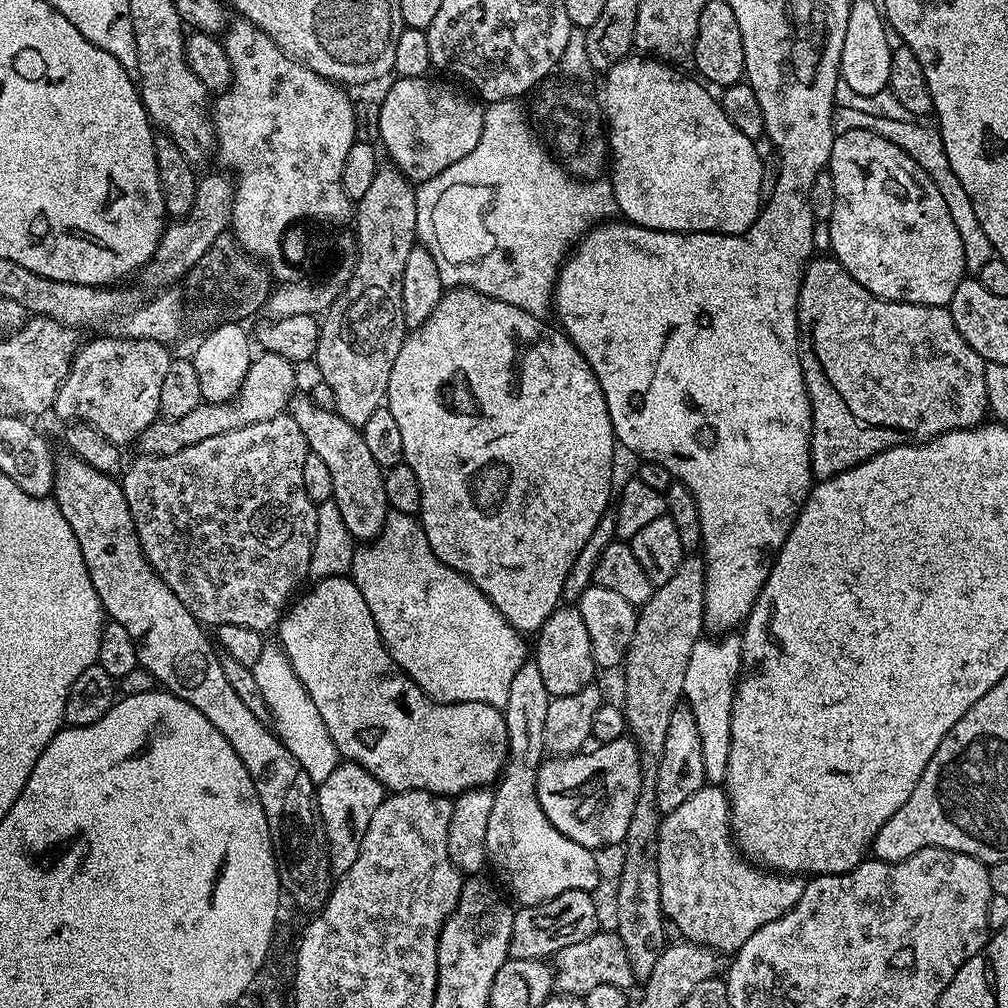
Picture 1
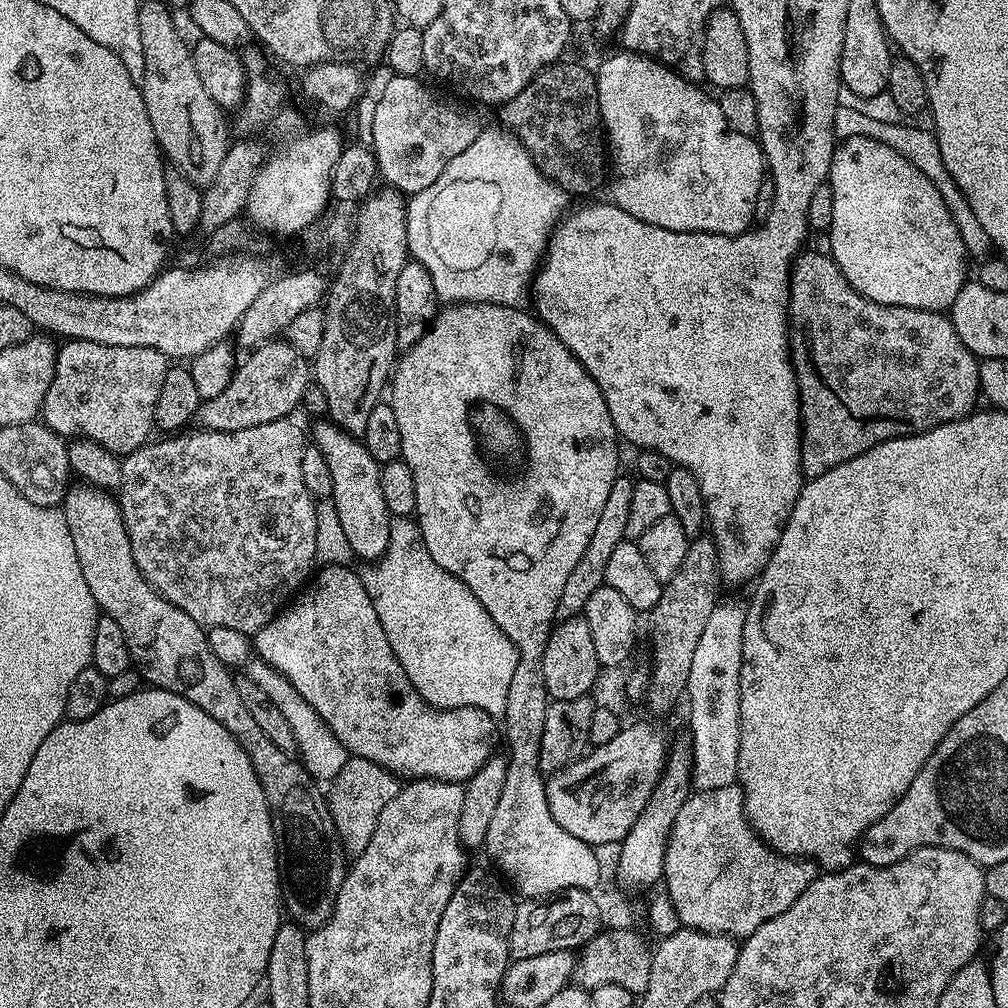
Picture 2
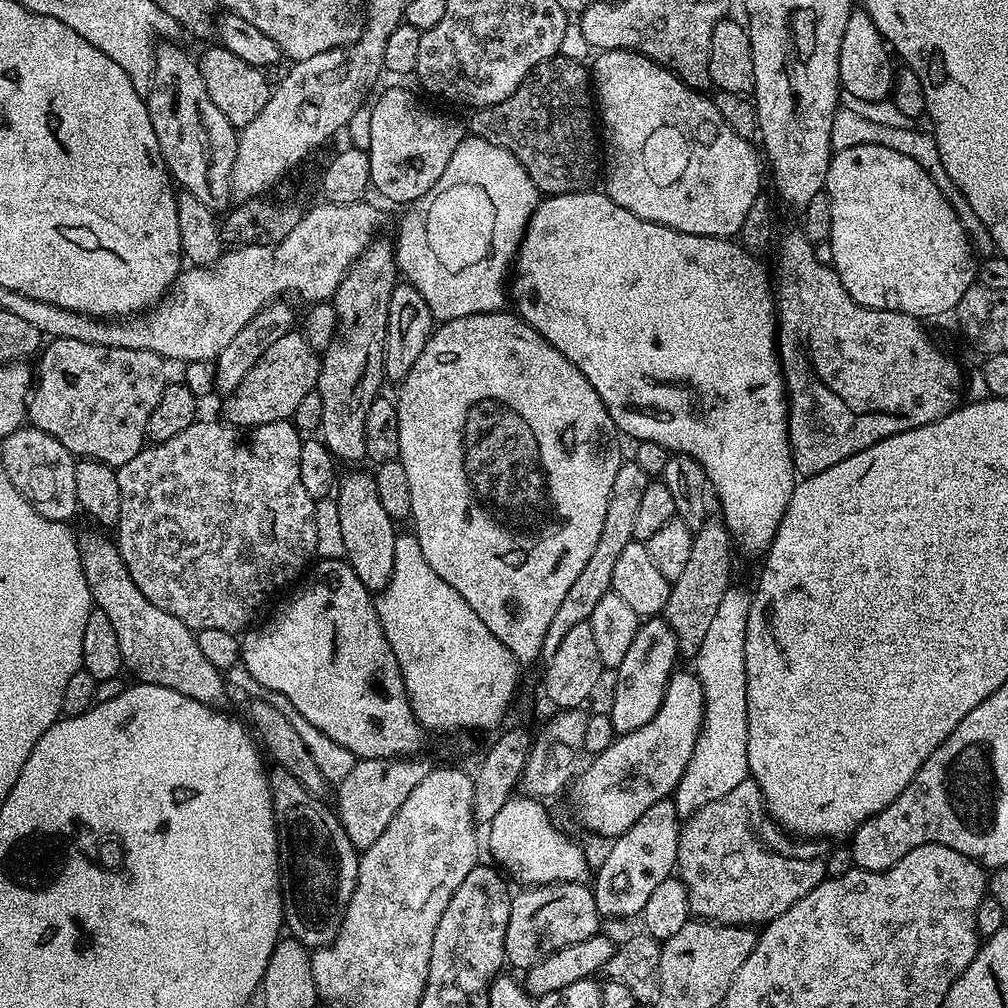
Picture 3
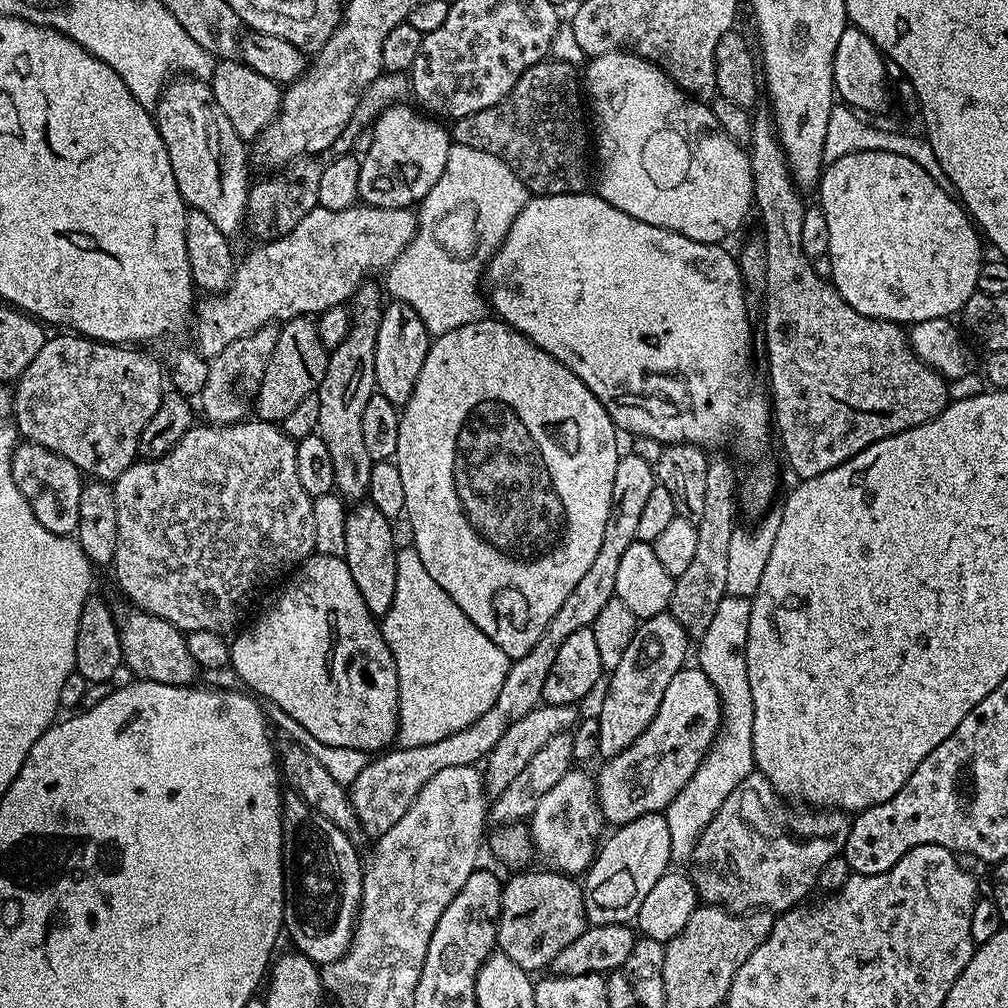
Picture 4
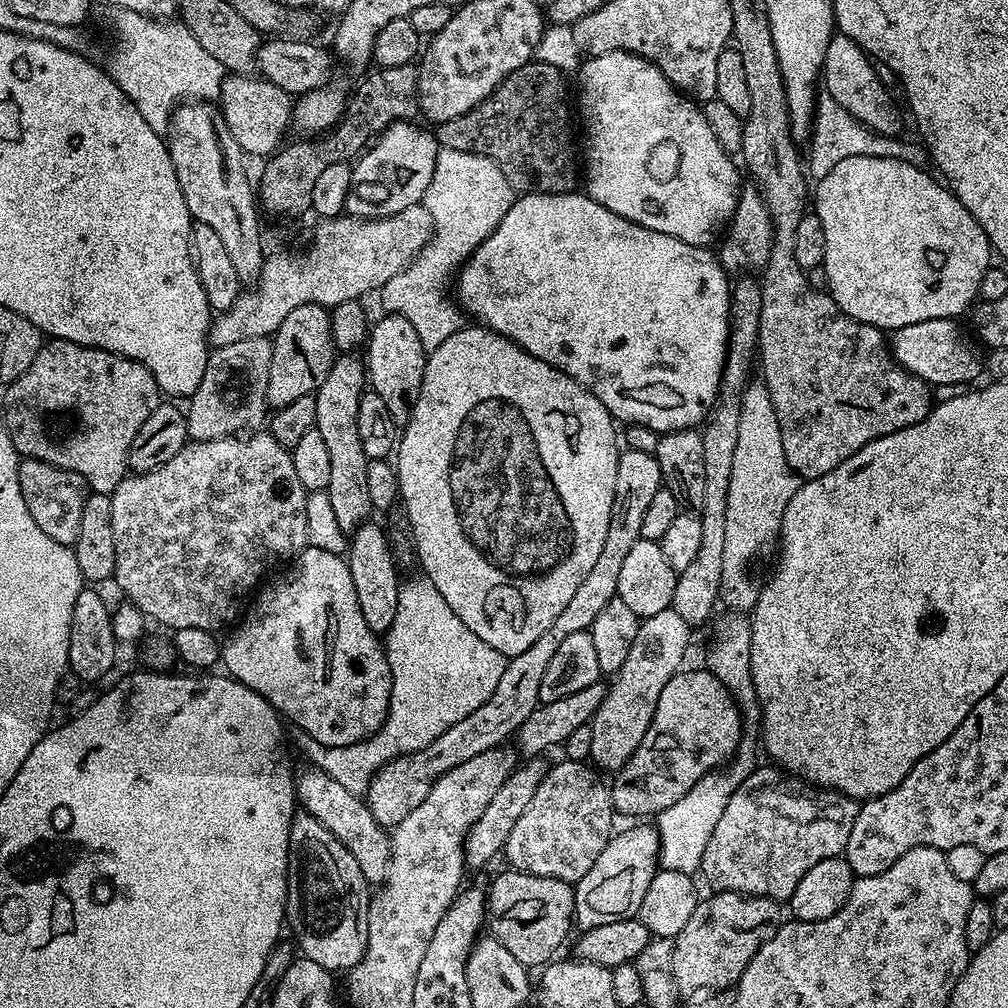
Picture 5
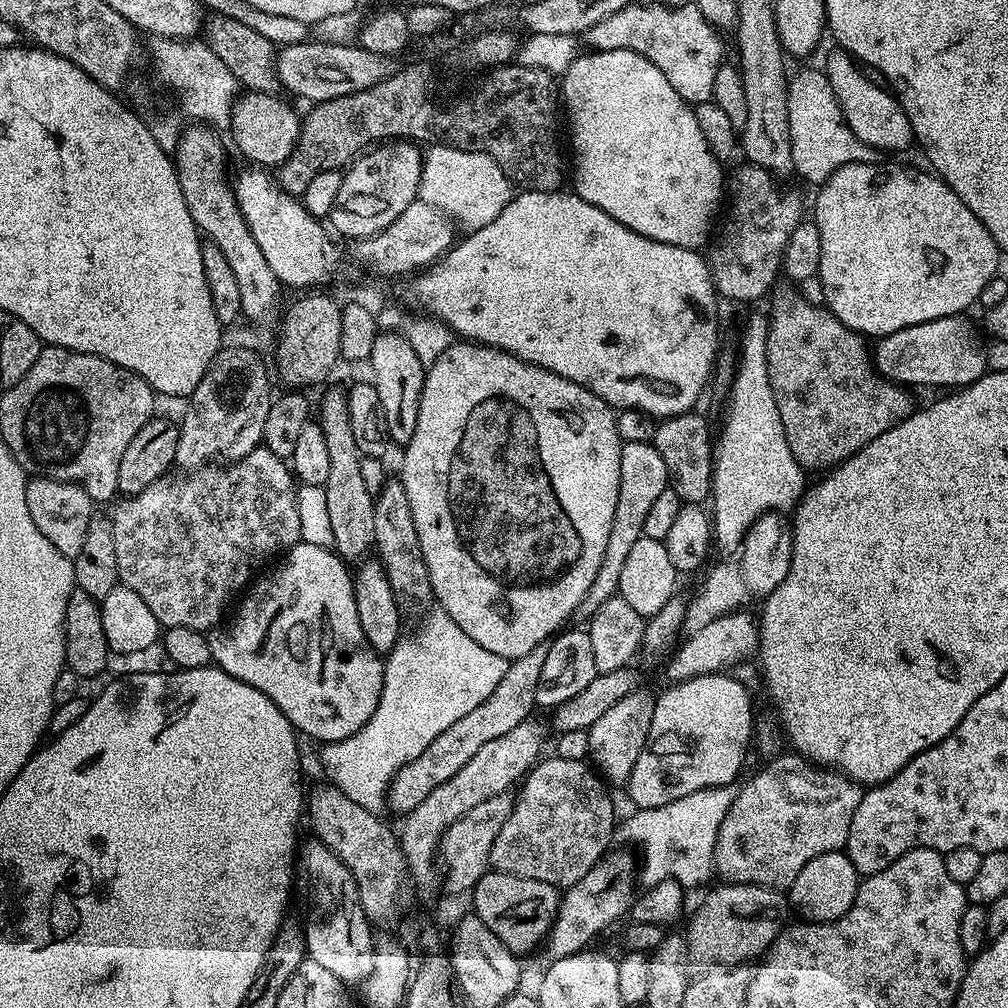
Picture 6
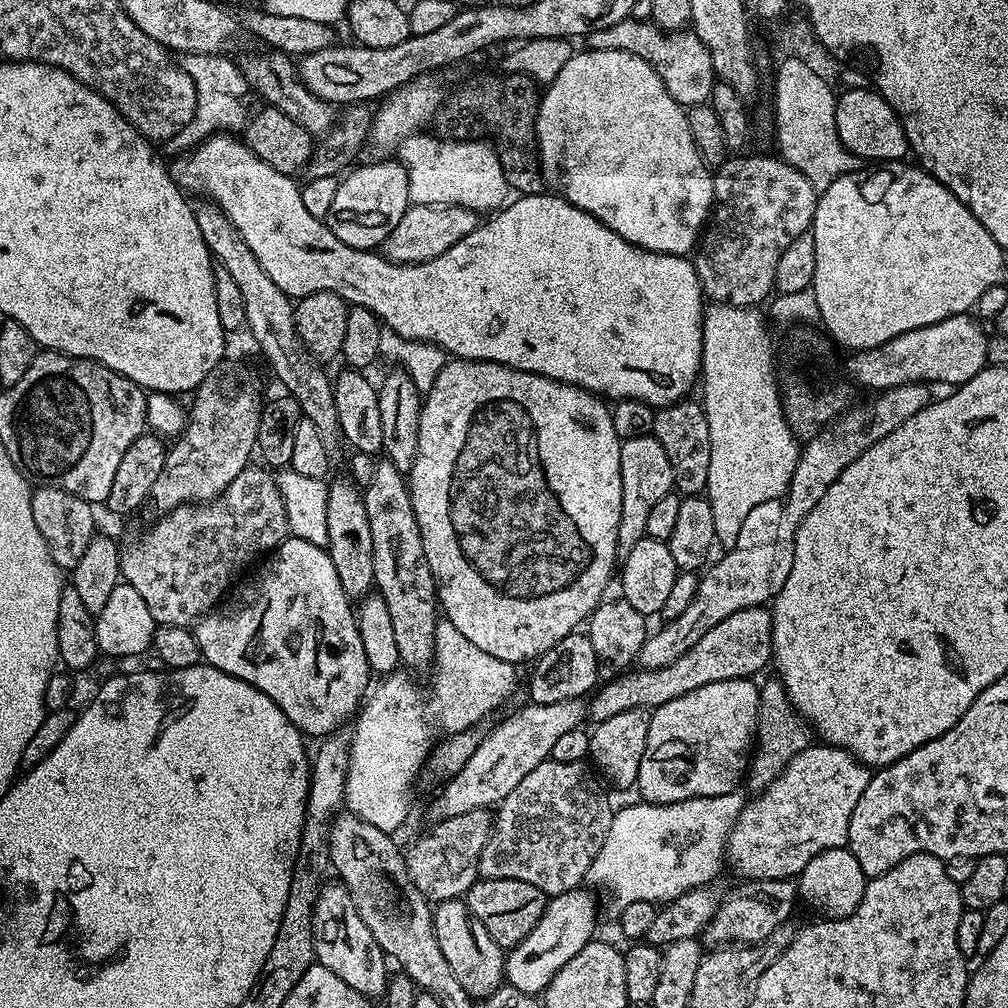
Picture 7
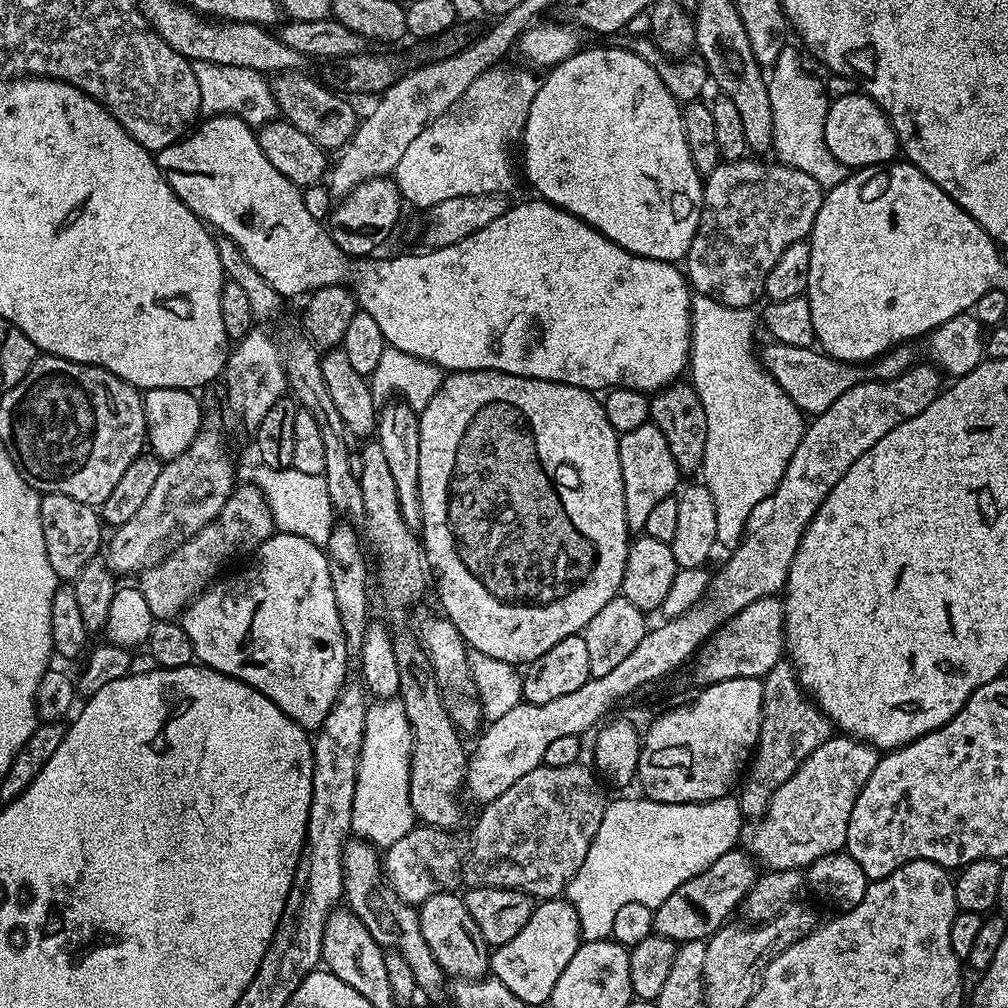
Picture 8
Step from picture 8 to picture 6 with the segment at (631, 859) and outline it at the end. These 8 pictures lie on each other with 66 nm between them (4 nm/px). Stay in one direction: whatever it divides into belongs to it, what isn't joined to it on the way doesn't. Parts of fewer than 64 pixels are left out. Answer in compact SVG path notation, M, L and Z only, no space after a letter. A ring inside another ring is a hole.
M739 783L727 784L694 790L694 794L686 794L686 798L678 798L666 806L633 811L633 816L624 825L619 825L618 836L640 847L639 879L648 886L673 880L685 890L713 879L718 830L722 818L726 818L726 810L734 806L734 798L739 792Z

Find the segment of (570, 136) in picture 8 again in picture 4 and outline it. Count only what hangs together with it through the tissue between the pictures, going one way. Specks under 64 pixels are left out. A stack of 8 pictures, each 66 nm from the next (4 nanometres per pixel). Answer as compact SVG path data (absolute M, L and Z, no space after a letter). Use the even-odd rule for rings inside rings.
M611 52L610 54L602 54L601 56L593 56L587 61L588 69L583 69L582 72L582 88L586 93L587 99L590 101L590 116L596 119L596 128L594 124L594 156L600 159L600 181L594 184L595 191L603 198L606 202L610 202L610 206L614 206L618 210L622 210L622 214L630 214L630 218L638 218L638 222L650 222L650 226L662 226L666 230L671 232L677 232L682 234L686 238L694 238L694 242L706 242L707 244L720 244L724 242L727 236L732 236L740 227L744 224L744 219L748 216L748 211L751 213L754 208L754 197L752 194L752 171L750 170L750 158L748 157L747 151L741 145L734 142L734 138L730 138L730 134L726 134L726 130L722 130L722 126L718 126L718 118L714 118L711 107L705 101L697 100L695 97L689 95L682 88L679 87L668 76L663 69L659 68L656 64L652 64L648 60L644 60L640 56L633 56L631 52Z

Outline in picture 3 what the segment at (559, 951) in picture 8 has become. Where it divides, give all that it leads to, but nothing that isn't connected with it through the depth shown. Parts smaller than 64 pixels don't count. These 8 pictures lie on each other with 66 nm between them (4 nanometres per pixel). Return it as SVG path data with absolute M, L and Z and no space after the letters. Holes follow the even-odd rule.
M675 799L659 800L654 802L654 806L650 806L650 810L646 810L646 814L642 814L642 818L638 818L638 822L634 822L634 826L630 826L630 830L626 830L609 843L612 845L609 846L608 853L605 854L604 861L600 864L600 869L597 872L595 869L594 872L596 884L591 885L594 902L598 906L601 917L634 916L636 918L641 915L643 907L649 901L650 894L673 875L681 827L682 818L676 813Z

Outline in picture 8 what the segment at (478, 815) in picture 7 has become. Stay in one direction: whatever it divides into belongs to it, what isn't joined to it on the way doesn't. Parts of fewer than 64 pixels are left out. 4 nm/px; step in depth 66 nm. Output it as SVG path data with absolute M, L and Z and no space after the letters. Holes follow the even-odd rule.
M417 826L408 831L406 838L398 838L398 842L394 842L383 853L386 879L401 900L419 906L434 894L451 892L461 887L466 856L463 851L460 853L460 844L452 836L455 835L443 828Z

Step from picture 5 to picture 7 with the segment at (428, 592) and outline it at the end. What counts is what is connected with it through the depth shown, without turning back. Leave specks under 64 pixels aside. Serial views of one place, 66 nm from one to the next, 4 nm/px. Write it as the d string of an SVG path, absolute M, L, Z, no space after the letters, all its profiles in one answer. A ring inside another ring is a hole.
M447 618L441 619L436 625L434 675L431 677L432 697L429 698L428 704L424 704L423 694L416 689L417 681L404 670L385 675L381 679L384 681L377 688L375 685L363 701L354 720L356 729L350 732L350 766L346 774L344 808L362 818L362 822L370 822L370 826L376 826L378 830L396 834L408 820L408 791L411 790L416 775L425 767L434 742L432 731L444 727L443 731L451 734L479 725L478 722L483 716L490 715L495 708L500 708L507 702L508 695L516 688L516 672L517 665L502 658L494 658L494 654L486 654L486 650L474 646L474 642L470 642L470 638L459 632Z

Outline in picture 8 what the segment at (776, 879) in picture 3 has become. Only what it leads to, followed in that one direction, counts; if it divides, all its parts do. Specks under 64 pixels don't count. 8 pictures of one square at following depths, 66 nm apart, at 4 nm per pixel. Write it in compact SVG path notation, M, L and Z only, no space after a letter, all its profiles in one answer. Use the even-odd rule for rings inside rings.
M836 734L828 740L774 794L763 816L745 823L742 848L765 869L807 869L816 859L839 852L846 845L850 810L866 786L881 753L851 734Z

